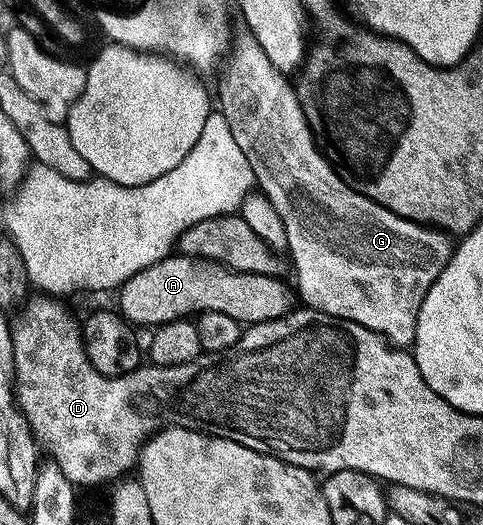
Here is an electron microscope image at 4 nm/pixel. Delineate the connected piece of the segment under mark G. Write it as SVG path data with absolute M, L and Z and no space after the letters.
M241 32L235 35L231 58L232 63L223 67L218 110L226 116L230 132L234 132L234 141L238 148L242 148L242 156L250 160L259 193L265 194L270 204L278 208L278 216L282 216L282 224L286 224L287 253L292 254L292 266L296 269L294 286L299 301L301 298L307 309L362 324L362 328L378 332L393 346L411 347L416 340L422 300L426 300L426 292L430 292L452 259L453 235L398 216L374 199L360 194L353 186L346 185L317 146L293 83L266 60L266 52L262 52L252 34Z

